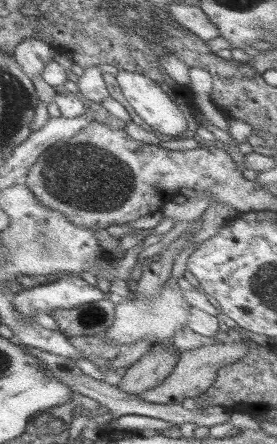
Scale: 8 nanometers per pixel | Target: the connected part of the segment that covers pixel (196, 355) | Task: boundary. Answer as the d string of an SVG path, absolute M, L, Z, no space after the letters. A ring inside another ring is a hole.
M235 340L230 343L217 342L181 352L173 372L155 389L145 391L137 397L156 404L182 404L189 397L200 397L213 385L219 369L245 357L247 353L249 353L249 346L245 340Z

